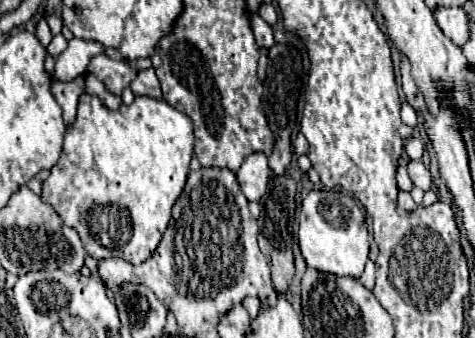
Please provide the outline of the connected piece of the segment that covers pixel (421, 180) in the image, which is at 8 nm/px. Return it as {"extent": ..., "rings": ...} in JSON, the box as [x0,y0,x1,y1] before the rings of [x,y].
{"extent":[408,160,432,190],"rings":[[[410,160],[408,162],[408,174],[410,174],[414,186],[418,186],[422,190],[430,190],[430,186],[432,186],[430,170],[428,170],[428,166],[424,166],[422,160]]]}

